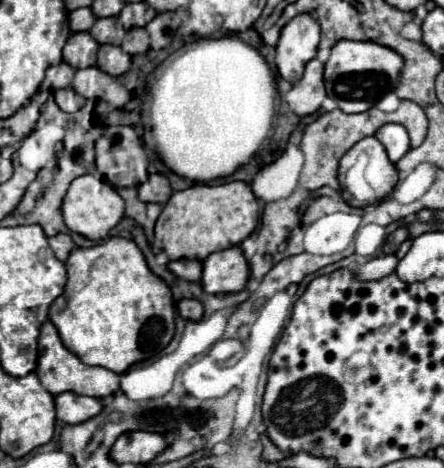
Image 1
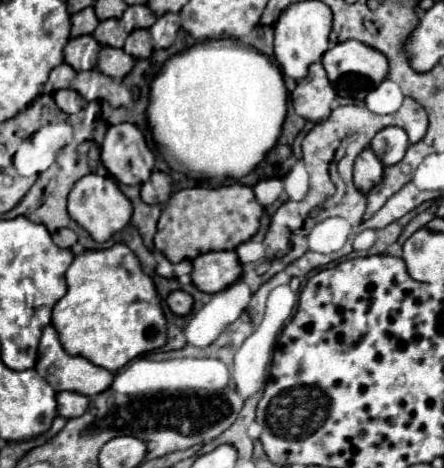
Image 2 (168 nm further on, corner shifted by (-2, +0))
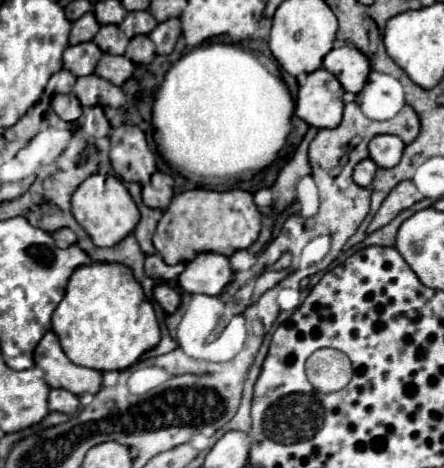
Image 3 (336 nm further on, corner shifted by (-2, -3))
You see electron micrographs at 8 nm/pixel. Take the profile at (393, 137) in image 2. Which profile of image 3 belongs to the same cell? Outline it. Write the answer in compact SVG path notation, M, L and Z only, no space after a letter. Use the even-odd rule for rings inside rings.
M381 134L375 136L369 142L369 158L379 166L379 168L393 168L399 164L403 156L405 144L399 136L393 134Z

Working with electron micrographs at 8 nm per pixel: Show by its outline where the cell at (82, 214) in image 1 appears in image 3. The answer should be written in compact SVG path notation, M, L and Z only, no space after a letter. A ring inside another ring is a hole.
M93 174L89 176L73 194L71 198L71 212L75 220L83 226L83 230L91 236L95 246L115 246L119 240L123 240L127 234L133 232L135 224L139 222L139 210L123 186L123 182L115 176L101 176Z

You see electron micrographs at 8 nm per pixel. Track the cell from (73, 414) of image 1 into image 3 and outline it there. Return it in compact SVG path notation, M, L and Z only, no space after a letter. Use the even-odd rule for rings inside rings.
M51 390L49 392L49 410L61 414L75 414L79 408L79 398L67 390Z

